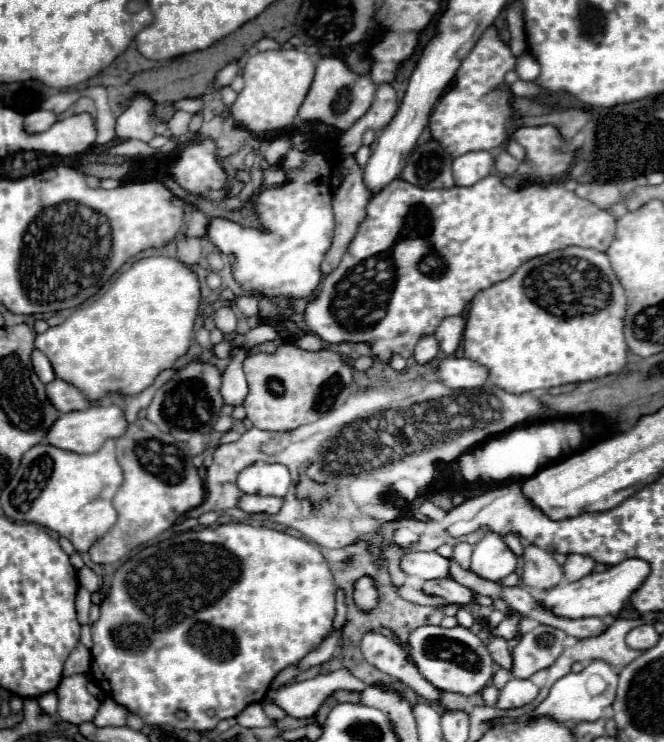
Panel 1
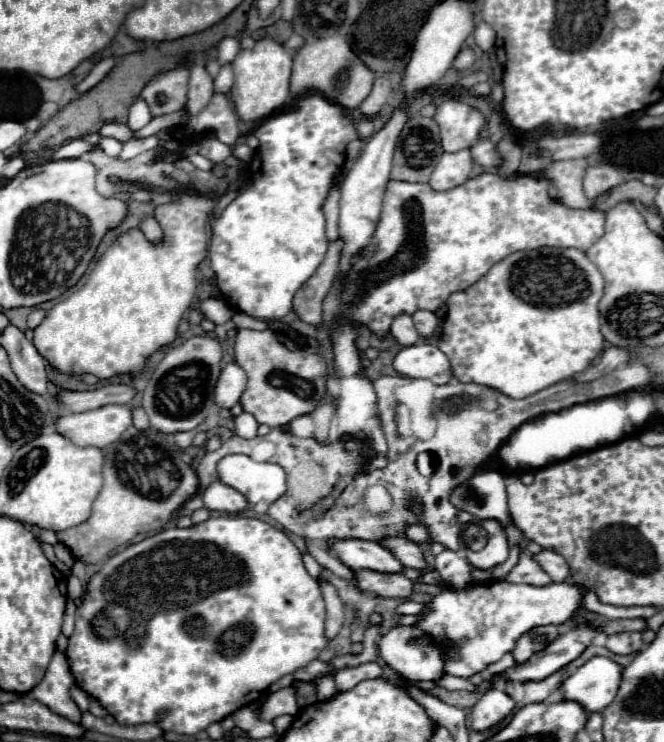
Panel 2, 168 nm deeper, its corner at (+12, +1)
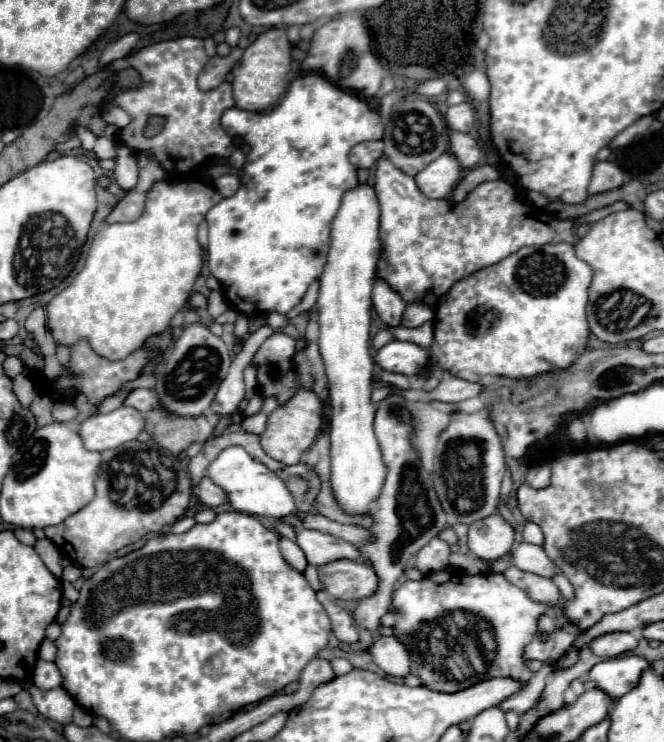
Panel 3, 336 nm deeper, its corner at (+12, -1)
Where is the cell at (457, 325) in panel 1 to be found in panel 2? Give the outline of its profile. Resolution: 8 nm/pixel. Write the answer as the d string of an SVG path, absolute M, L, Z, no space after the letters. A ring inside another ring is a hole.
M416 311L412 315L412 321L414 321L414 325L422 337L430 337L438 327L438 319L432 311Z

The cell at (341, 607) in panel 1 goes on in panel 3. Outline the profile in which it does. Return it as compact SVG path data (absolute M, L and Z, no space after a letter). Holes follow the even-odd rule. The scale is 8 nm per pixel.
M282 537L282 539L280 539L280 551L282 551L284 559L286 559L294 569L298 569L300 573L306 571L306 567L308 567L308 559L306 559L304 551L302 551L294 541Z

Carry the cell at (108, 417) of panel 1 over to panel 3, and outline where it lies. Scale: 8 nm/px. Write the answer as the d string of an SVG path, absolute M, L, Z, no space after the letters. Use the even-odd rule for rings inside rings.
M118 407L106 415L90 415L78 427L78 435L88 451L114 449L126 441L134 441L144 429L142 413L134 407Z

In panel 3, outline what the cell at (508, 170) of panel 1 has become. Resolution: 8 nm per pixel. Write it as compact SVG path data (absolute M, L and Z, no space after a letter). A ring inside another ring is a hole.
M450 131L450 149L460 159L460 165L464 169L476 167L480 163L480 159L482 159L482 149L480 149L478 141L474 141L466 133Z

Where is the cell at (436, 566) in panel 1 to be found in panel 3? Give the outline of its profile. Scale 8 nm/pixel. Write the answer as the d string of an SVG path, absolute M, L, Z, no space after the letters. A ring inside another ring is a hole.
M300 529L296 533L298 533L296 543L306 553L308 563L314 567L322 567L336 559L352 559L352 561L368 563L368 559L362 557L360 549L348 541L342 541L338 537L332 537L320 531L312 531L312 529Z

